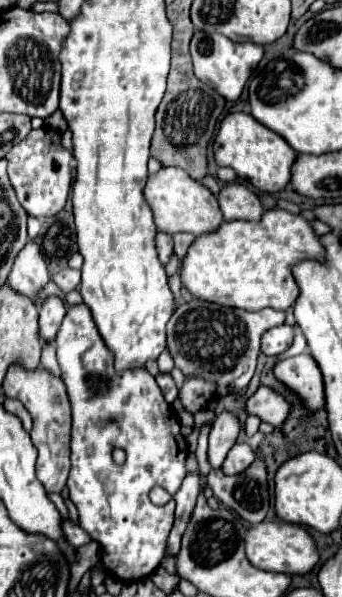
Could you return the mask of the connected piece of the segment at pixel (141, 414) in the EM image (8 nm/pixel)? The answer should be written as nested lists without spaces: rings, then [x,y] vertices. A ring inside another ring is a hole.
[[[84,303],[70,307],[54,343],[62,369],[62,381],[72,405],[72,469],[68,477],[70,499],[78,509],[80,527],[96,543],[100,543],[104,551],[102,563],[106,569],[122,581],[138,581],[152,575],[160,565],[176,507],[174,499],[162,507],[152,505],[148,493],[156,485],[164,487],[170,495],[178,491],[182,479],[186,477],[188,443],[180,433],[174,409],[164,401],[160,387],[146,369],[126,369],[124,373],[116,373],[116,369],[112,369],[112,353],[108,353],[100,333],[96,333],[92,313]],[[114,449],[126,451],[124,465],[114,463]]]

